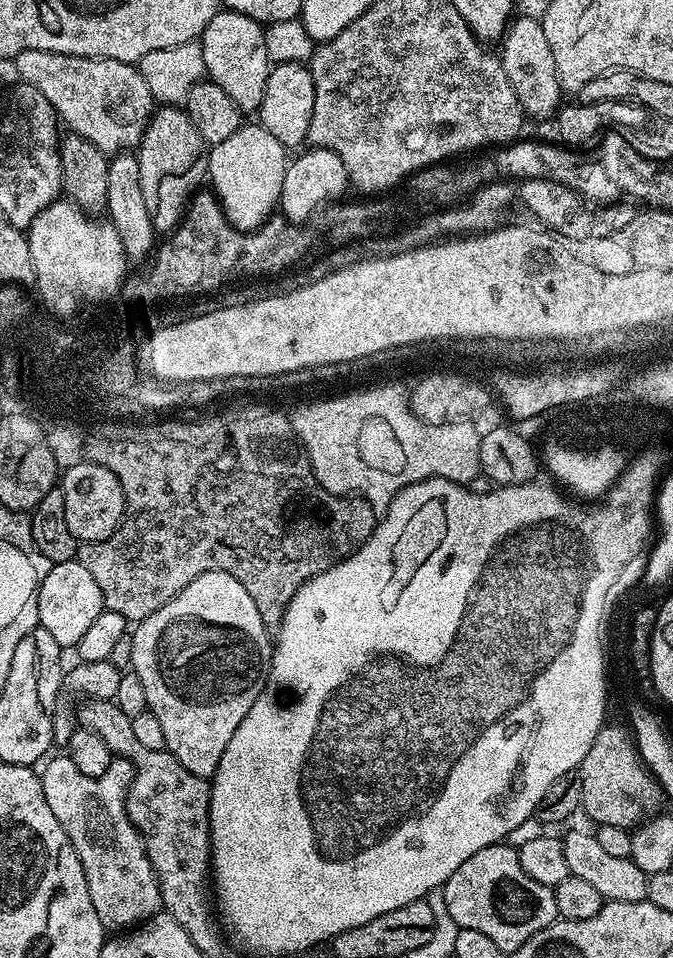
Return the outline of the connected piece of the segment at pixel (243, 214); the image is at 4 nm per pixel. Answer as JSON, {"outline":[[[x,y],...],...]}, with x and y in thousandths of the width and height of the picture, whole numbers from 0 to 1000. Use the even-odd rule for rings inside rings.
{"outline":[[[383,127],[364,128],[336,148],[314,151],[309,183],[314,199],[333,217],[340,232],[360,242],[374,242],[412,220],[419,203],[419,186],[431,170],[429,160]]]}

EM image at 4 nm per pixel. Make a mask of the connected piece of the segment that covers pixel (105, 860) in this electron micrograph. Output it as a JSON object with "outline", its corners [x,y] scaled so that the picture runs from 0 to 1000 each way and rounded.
{"outline":[[[100,787],[82,789],[64,799],[65,806],[58,807],[62,829],[68,829],[68,838],[80,854],[86,854],[92,866],[98,866],[122,900],[140,951],[160,971],[190,971],[212,965],[233,955],[241,945],[238,926],[223,904],[214,874],[190,853],[184,836],[190,832],[190,822],[196,819],[196,797],[192,793],[168,791],[158,808],[134,812],[134,808],[122,808],[122,804],[110,800]]]}

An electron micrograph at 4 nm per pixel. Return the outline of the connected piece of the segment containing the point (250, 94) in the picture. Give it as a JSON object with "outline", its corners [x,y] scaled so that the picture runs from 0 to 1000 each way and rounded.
{"outline":[[[328,10],[318,19],[312,19],[306,31],[294,40],[308,82],[330,90],[348,111],[354,111],[363,119],[379,118],[395,98],[401,64],[394,30],[394,26],[385,25],[377,19],[366,19],[366,15]]]}

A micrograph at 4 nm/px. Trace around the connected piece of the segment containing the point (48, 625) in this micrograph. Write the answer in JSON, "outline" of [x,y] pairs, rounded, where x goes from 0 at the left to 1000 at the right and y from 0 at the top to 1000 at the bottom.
{"outline":[[[117,584],[76,590],[68,603],[59,609],[59,615],[53,617],[53,627],[58,654],[74,658],[80,670],[86,670],[95,678],[111,674],[122,666],[122,662],[134,658],[140,645],[146,645],[146,641],[158,637],[152,616],[146,616],[146,608],[140,608],[134,595],[128,595],[128,591],[122,591]]]}

